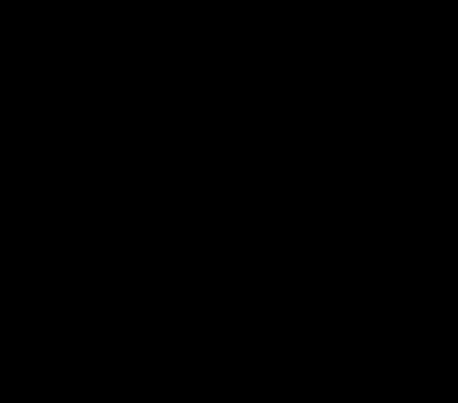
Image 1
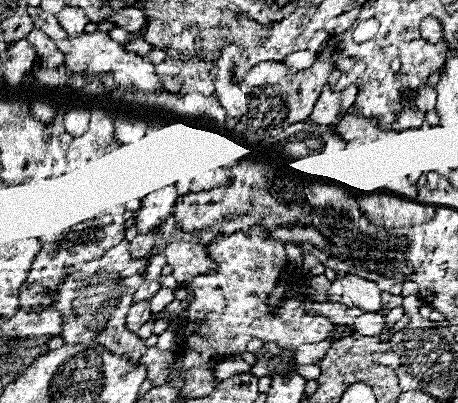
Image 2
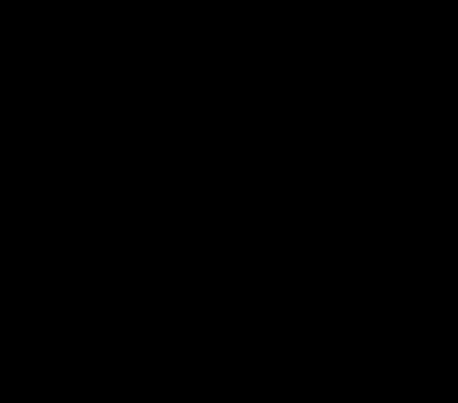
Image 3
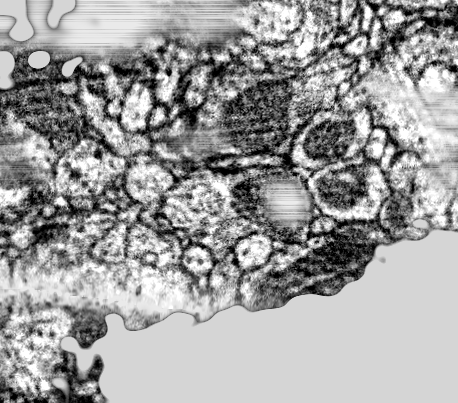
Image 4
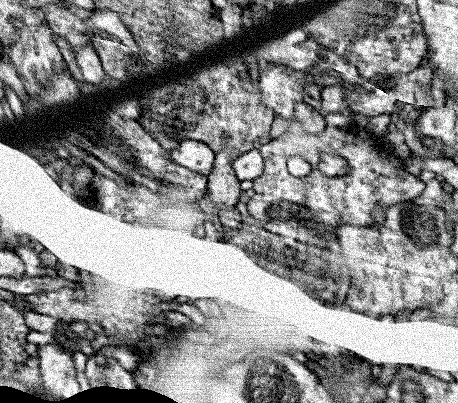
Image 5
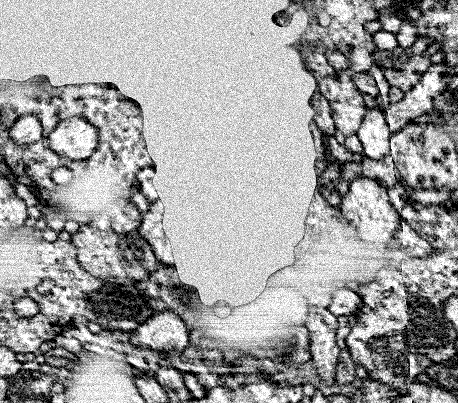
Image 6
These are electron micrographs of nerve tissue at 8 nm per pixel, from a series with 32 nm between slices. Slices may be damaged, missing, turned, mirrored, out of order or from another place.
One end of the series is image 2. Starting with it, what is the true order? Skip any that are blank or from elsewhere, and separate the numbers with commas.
2, 5, 4, 6

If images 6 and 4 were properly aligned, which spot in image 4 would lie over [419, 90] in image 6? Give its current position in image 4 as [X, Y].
[94, 98]

